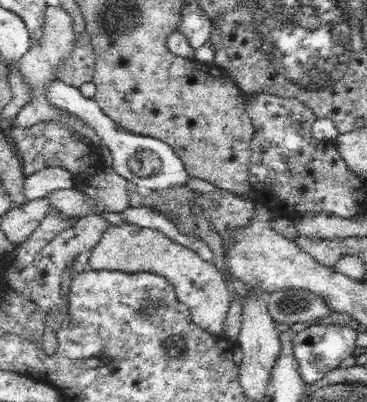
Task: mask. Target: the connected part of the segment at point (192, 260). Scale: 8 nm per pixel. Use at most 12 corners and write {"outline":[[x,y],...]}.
{"outline":[[111,225],[92,270],[148,271],[192,321],[222,334],[233,291],[215,263],[164,233]]}

